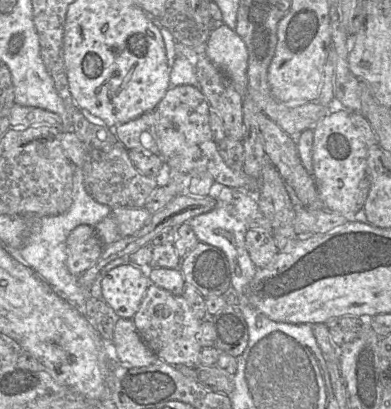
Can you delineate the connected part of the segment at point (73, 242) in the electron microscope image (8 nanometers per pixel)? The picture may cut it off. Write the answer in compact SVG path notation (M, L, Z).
M83 224L72 230L66 240L67 268L70 273L79 277L94 266L104 247L94 227Z

